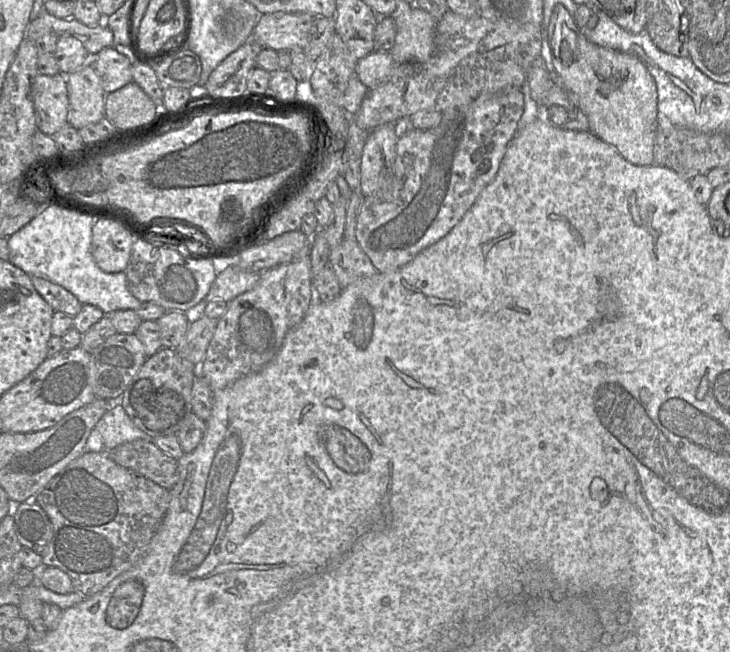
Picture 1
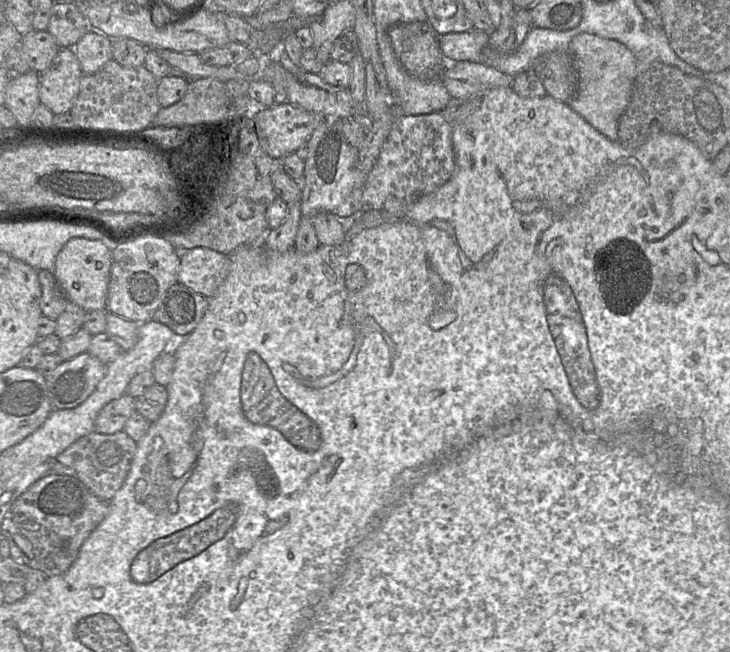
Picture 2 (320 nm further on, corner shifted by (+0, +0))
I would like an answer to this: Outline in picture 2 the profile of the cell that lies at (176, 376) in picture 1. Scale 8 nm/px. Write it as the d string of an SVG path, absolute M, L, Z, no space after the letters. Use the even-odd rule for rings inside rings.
M123 394L99 411L95 419L95 432L114 434L123 431L126 421L135 413L137 413L135 398Z

